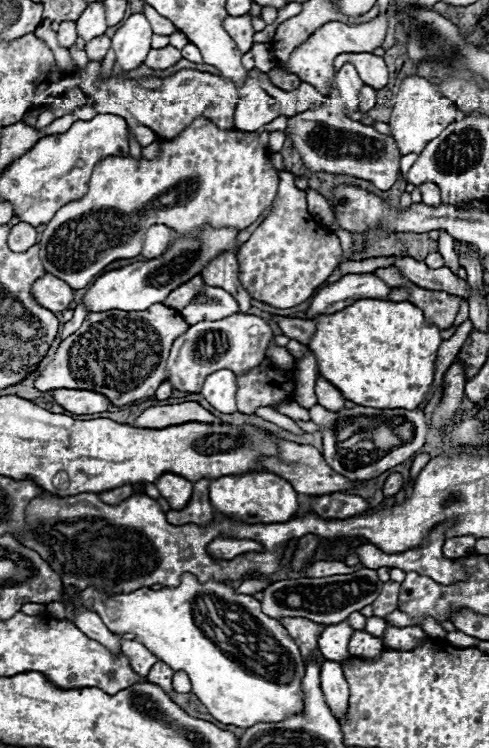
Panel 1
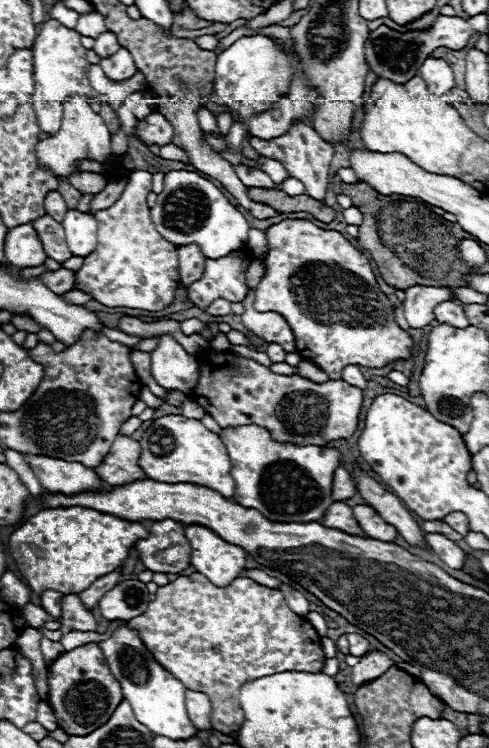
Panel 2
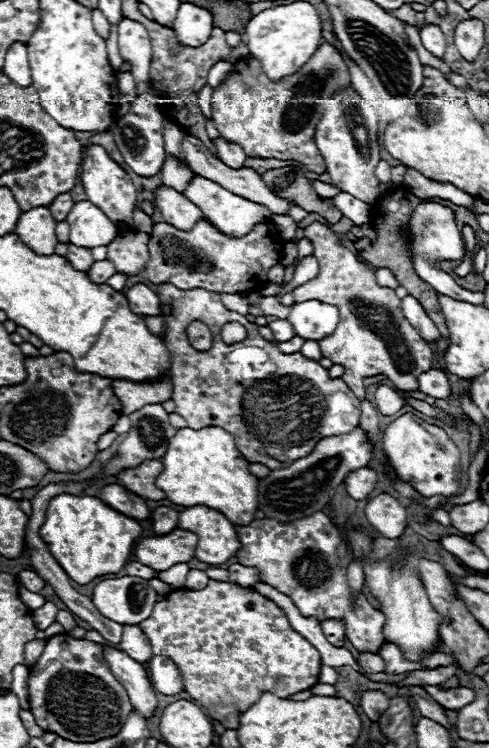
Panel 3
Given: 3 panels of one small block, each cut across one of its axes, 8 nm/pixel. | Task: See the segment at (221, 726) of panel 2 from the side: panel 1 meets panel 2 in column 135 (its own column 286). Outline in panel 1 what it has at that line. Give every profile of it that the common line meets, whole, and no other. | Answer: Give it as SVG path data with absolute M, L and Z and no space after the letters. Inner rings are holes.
M288 618L288 620L280 620L280 624L284 624L284 628L288 630L288 634L296 640L302 658L308 660L314 656L314 652L318 650L318 634L322 632L324 626L320 624L312 624L312 620L300 620L300 618Z

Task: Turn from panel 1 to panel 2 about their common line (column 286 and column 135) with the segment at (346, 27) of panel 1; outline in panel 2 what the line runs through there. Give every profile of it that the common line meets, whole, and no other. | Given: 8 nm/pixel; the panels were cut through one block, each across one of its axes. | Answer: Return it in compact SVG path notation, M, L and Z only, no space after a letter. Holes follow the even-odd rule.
M120 48L116 54L104 58L104 60L100 62L100 66L102 66L104 74L106 74L110 80L114 80L114 82L126 80L126 78L130 78L132 74L138 72L136 62L134 62L132 54L130 54L126 48Z

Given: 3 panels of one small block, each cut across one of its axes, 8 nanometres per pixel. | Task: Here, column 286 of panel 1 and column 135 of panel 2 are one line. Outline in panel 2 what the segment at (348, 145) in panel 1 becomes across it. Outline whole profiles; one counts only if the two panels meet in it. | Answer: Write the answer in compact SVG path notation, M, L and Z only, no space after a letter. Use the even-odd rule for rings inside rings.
M152 112L152 114L148 114L144 120L138 120L138 124L136 124L136 128L134 128L134 134L136 134L146 146L152 146L152 144L166 146L166 144L172 142L174 128L172 128L172 124L170 124L160 112Z

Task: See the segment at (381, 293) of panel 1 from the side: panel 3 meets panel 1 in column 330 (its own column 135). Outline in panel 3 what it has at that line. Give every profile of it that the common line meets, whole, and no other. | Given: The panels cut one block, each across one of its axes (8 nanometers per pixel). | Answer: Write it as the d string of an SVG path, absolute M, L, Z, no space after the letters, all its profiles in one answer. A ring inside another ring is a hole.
M134 284L132 288L128 288L128 304L136 314L144 316L160 314L160 300L146 284Z

